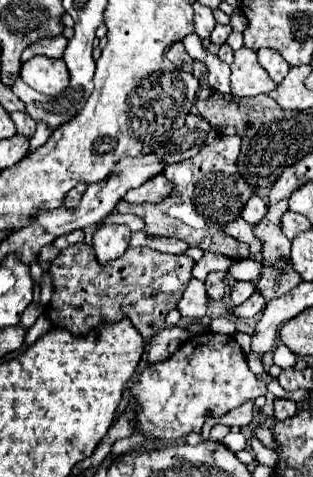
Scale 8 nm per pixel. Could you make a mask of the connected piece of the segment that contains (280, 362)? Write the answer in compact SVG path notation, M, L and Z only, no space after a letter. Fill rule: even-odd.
M279 344L277 348L275 348L275 364L279 366L279 368L295 368L295 364L297 364L297 356L285 346L285 344Z

